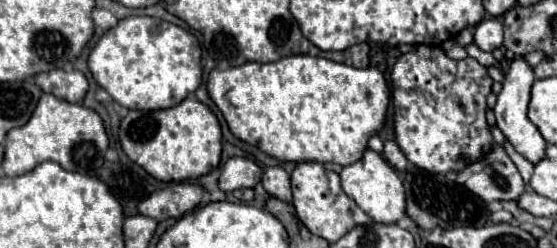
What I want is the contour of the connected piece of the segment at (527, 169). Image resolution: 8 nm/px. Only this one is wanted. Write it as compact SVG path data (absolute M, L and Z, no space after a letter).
M505 141L505 151L507 151L507 155L513 159L513 163L517 165L517 169L519 169L523 181L525 181L525 187L529 189L529 177L533 175L533 165L531 165L527 159L523 159L523 157L513 149L513 145L511 145L509 141Z

